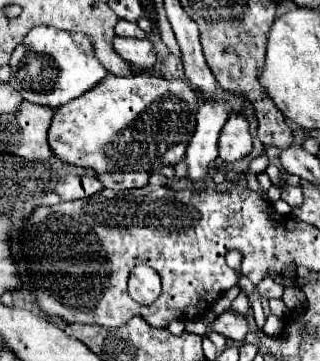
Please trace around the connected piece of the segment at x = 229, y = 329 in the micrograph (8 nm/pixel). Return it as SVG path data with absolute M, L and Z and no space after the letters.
M226 311L222 315L216 317L214 325L212 325L214 331L218 331L220 335L228 337L228 339L234 339L236 343L240 343L248 331L248 321L244 315L240 313L234 313L234 311Z

